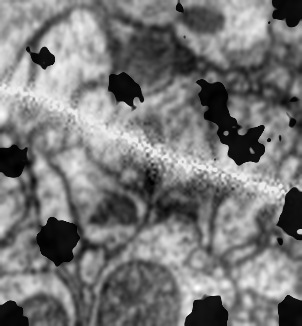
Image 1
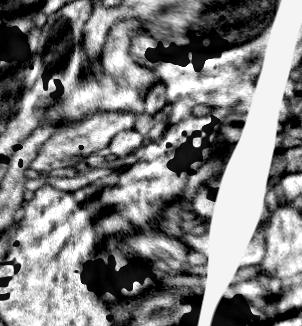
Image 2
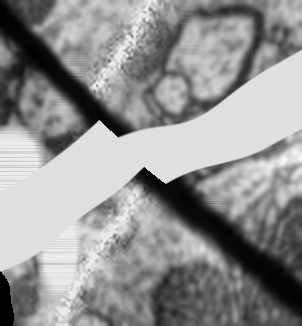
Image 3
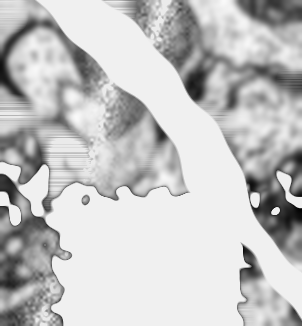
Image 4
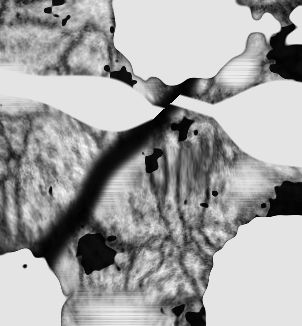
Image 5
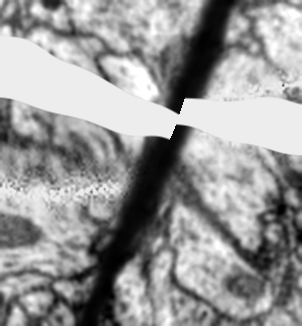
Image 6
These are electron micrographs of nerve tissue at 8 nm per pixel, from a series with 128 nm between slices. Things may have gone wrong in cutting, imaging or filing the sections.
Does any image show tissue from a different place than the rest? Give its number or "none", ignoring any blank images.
2

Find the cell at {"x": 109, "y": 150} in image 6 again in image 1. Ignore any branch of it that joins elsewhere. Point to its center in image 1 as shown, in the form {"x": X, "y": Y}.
{"x": 82, "y": 47}

